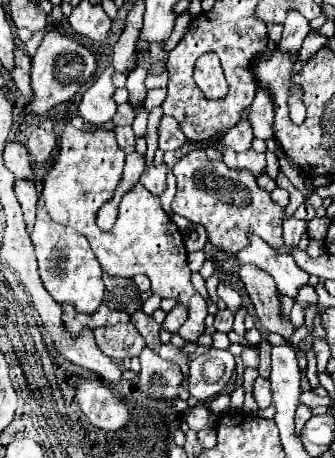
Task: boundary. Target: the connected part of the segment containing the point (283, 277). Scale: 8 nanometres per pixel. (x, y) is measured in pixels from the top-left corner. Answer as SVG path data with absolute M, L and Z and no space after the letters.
M249 234L249 246L243 248L237 258L243 264L255 264L261 270L269 272L277 284L277 290L285 292L291 298L295 298L297 288L309 280L309 274L295 264L291 254L281 254L255 234Z

